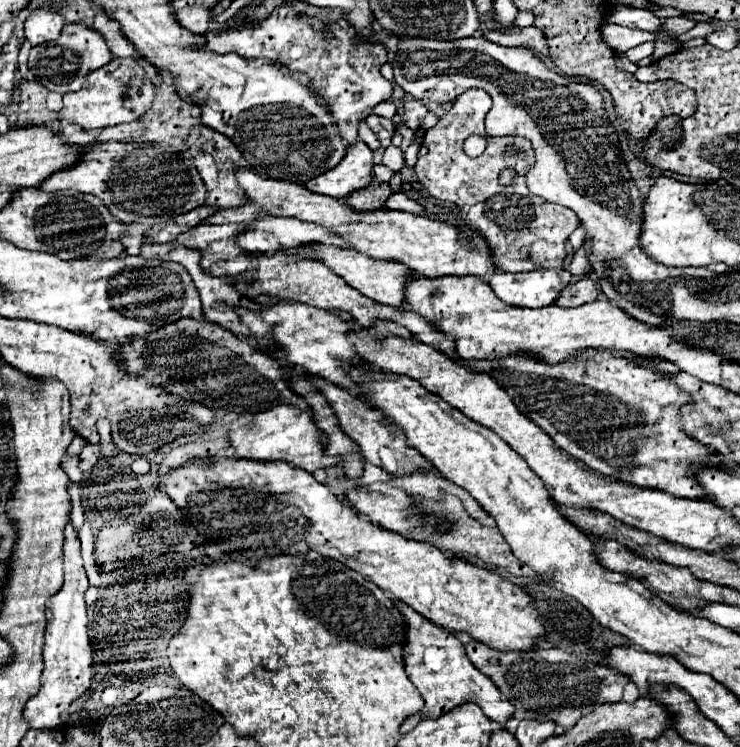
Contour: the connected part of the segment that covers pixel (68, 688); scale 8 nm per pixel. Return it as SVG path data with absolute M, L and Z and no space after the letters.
M68 523L66 541L64 541L64 585L62 589L50 597L46 603L46 635L44 635L44 671L42 671L42 687L40 691L28 699L24 707L24 721L32 729L56 731L62 727L62 713L70 709L70 705L80 699L92 681L92 649L88 639L88 615L84 603L84 591L88 587L88 577L84 571L84 563L80 557L80 541L74 527Z

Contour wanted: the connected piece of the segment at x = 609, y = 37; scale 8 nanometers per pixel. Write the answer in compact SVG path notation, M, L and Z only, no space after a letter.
M604 23L602 25L602 37L618 53L626 53L632 47L636 47L636 45L640 45L644 41L652 41L654 39L646 31L628 29L628 27L620 27L620 25L614 25L614 23Z

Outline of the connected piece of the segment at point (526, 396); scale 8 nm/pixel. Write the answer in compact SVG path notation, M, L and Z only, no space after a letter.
M512 353L502 359L500 369L490 371L490 377L510 395L522 415L552 437L556 447L580 459L588 469L618 479L636 465L644 467L644 473L634 481L640 487L662 489L686 499L704 495L686 469L696 461L714 465L716 457L682 431L678 405L690 397L666 377L612 353L582 353L582 357L558 365L534 361L526 353Z

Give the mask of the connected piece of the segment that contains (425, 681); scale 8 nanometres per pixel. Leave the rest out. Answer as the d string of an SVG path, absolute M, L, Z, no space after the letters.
M396 603L396 605L402 611L408 625L406 627L406 655L404 655L406 675L424 697L426 705L422 709L422 715L436 719L462 703L474 701L482 707L488 719L496 721L498 725L506 725L506 721L514 715L514 705L510 705L510 701L506 701L502 693L498 693L498 687L490 681L490 677L474 669L474 665L464 653L464 645L456 639L456 635L448 629L434 625L432 621L428 621L426 617L410 609L406 603Z

